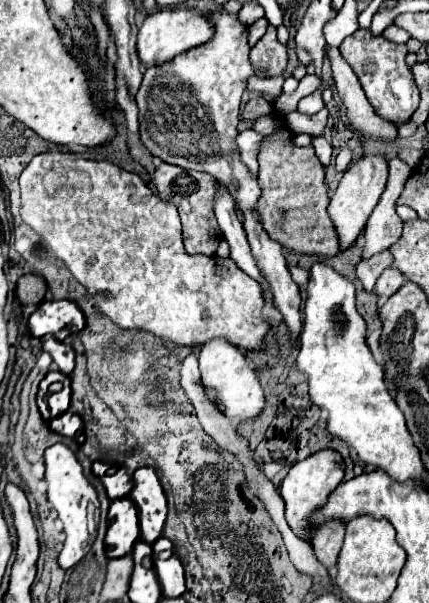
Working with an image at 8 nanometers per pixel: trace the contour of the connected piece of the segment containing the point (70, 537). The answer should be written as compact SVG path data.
M67 444L49 446L45 450L45 466L47 466L45 480L49 484L49 488L47 488L49 502L57 510L59 520L65 524L67 540L65 540L65 546L59 554L59 566L67 570L67 568L75 566L87 554L87 542L91 540L91 534L89 534L89 528L87 528L87 506L93 498L97 498L97 492L95 492L93 484L85 478L83 466L79 464L75 452Z

